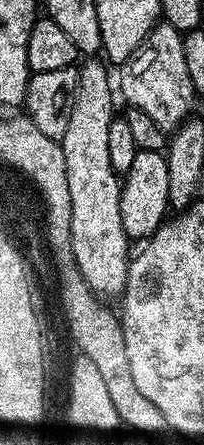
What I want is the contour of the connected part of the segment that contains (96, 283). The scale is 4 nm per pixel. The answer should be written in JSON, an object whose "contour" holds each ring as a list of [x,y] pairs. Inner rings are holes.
{"contour":[[[101,59],[87,60],[90,61],[78,68],[76,102],[72,106],[72,118],[68,118],[68,130],[64,130],[60,141],[64,170],[68,170],[68,198],[72,201],[69,255],[93,292],[103,298],[118,298],[126,288],[132,241],[120,220],[120,176],[108,155],[108,130],[112,130],[112,122],[116,119],[116,92],[112,87],[111,69]]]}

